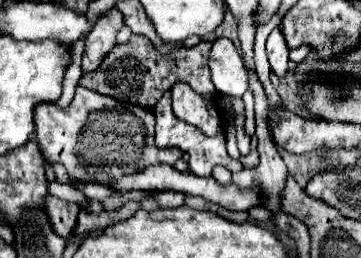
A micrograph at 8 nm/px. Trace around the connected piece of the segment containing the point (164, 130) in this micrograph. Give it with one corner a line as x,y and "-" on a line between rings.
164,93
164,97
156,103
156,109
154,109
154,115
156,115
156,147
178,147
180,151
188,153
190,155
190,169
200,175
200,177
210,177
212,169
216,165
222,165
226,167
228,171
236,173
236,171
242,171
242,163
240,161
234,161
228,153
226,153
226,133
218,133
214,137
206,137
204,133
200,133
200,129
180,121
174,113
172,113
172,105
170,105
170,93

